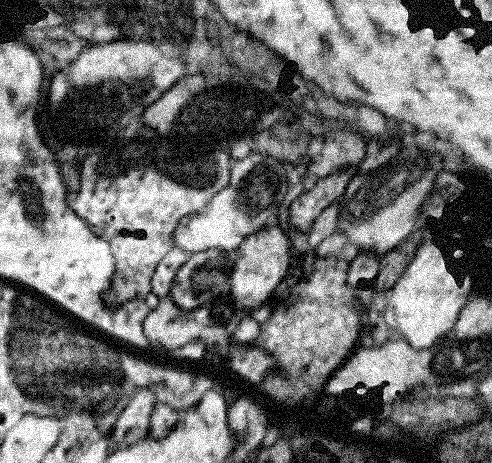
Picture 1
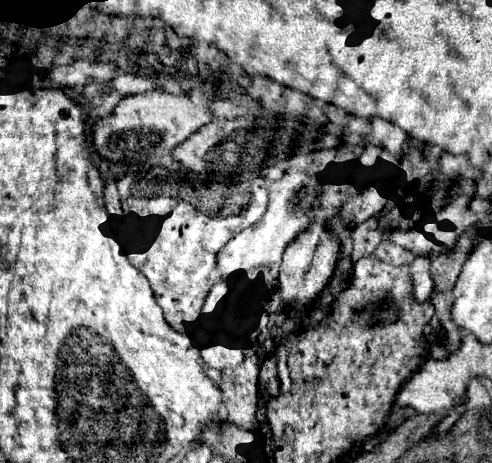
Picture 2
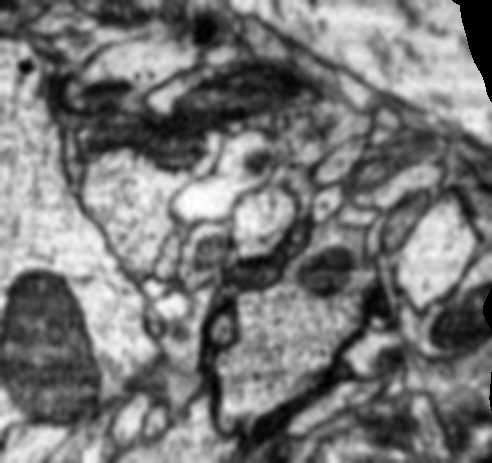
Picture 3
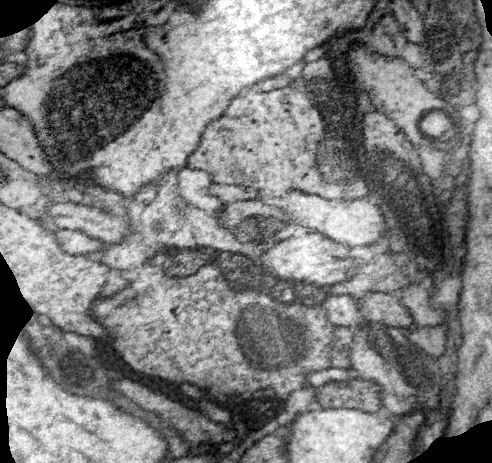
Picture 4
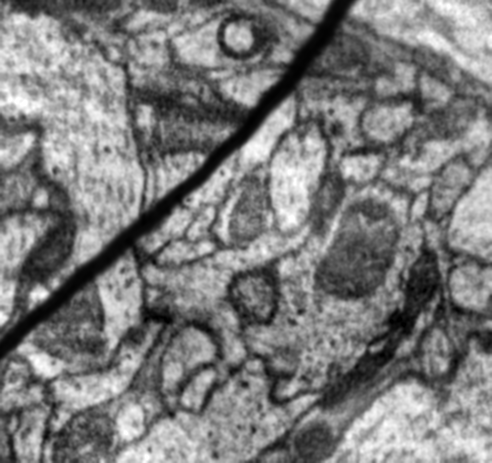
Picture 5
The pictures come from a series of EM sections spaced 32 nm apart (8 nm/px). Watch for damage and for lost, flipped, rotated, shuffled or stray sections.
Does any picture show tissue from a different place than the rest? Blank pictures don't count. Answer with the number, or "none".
none

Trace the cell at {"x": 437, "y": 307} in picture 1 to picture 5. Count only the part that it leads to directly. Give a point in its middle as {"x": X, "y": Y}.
{"x": 489, "y": 223}

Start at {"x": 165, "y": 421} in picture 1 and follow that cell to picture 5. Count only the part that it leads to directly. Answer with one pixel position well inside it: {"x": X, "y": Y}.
{"x": 192, "y": 397}

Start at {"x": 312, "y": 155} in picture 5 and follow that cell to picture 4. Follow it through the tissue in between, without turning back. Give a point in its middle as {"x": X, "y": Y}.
{"x": 312, "y": 258}

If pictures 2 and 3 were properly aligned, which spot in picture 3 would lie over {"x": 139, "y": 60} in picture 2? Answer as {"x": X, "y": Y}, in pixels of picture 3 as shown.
{"x": 116, "y": 14}

